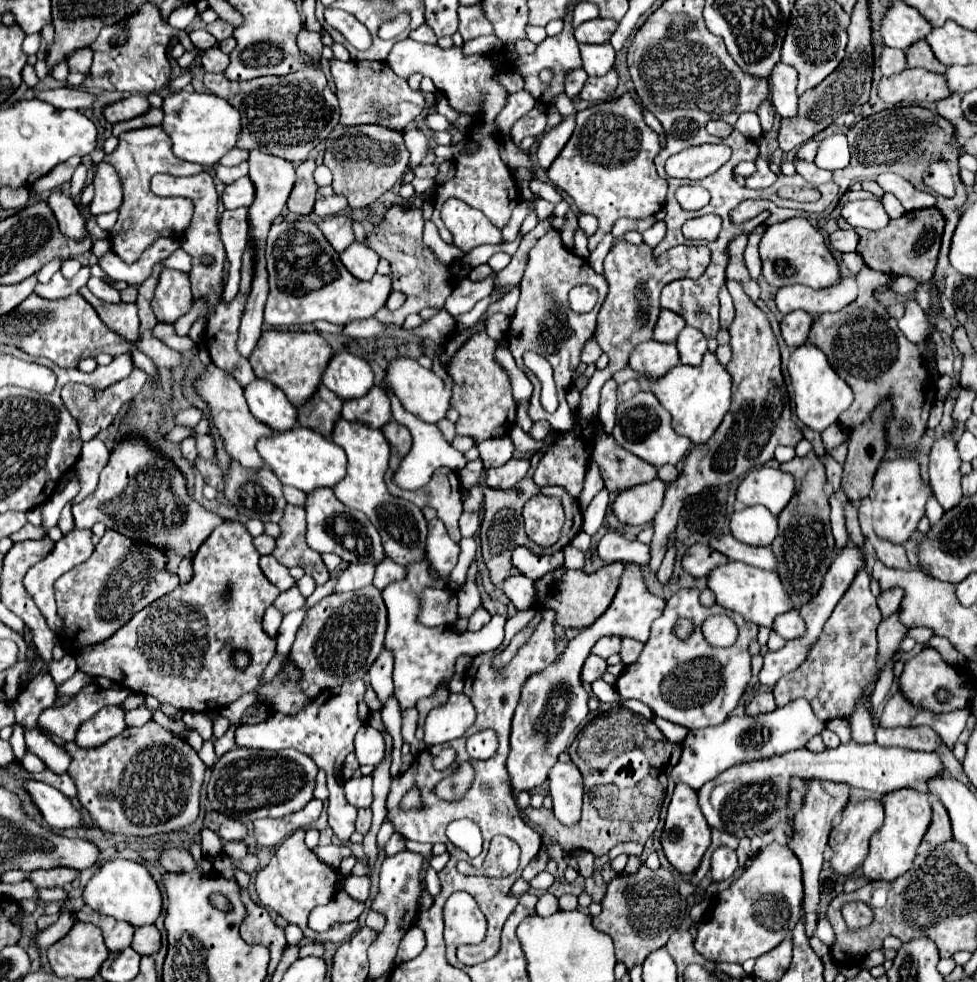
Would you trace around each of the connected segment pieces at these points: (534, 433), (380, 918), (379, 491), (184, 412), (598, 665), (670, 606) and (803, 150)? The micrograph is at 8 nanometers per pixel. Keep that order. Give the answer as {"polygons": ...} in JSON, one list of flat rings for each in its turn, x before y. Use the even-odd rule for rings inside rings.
{"polygons":[[[537,421,537,423,533,423,533,427,531,427,531,431,529,431,529,437,541,441,541,439,547,437,549,431,551,431,551,425,549,425,547,421]],[[369,911,367,913,367,919,365,919,365,923,371,927,371,929,375,929,377,933,381,933,383,931,383,927,385,927,385,915,381,915,381,913,377,913,377,911]],[[339,419,337,427,333,427,331,439,337,445,341,445,347,453,347,475,333,489,337,499,351,509,363,511,369,517,369,521,373,521,373,525,377,527,377,531,383,539,385,553,393,561,397,561,401,565,407,565,411,561,421,561,425,555,427,521,419,507,415,507,413,503,409,503,405,499,393,497,387,491,383,477,389,467,389,443,383,437,383,433,379,429,369,429,365,425,349,423,347,419],[419,515,421,515,421,523,419,523]],[[179,409,173,417,175,425,183,425,183,427,195,427,199,421,201,421,201,411,199,409]],[[589,655,587,657,587,661,585,661,585,665,583,665,583,681,587,681,587,683,593,683,595,679,599,679,603,673,607,671,607,663,605,663,605,659,601,659,601,657,597,657,597,655]],[[681,589,667,601,663,615,651,625,651,637,645,643,641,657,623,669,617,679,617,693,621,699,637,699,645,703,657,717,687,729,717,727,737,707,751,679,749,643,757,639,757,631,759,627,755,623,749,623,741,615,719,605,709,609,699,607,697,589],[711,615,727,615,735,621,739,635,731,647,713,647,703,637,701,625],[681,617,695,621,695,633,687,641,679,641,673,635,673,625]],[[810,140,803,144,799,151,796,153,795,159,813,162,819,148,819,143,819,141]]]}

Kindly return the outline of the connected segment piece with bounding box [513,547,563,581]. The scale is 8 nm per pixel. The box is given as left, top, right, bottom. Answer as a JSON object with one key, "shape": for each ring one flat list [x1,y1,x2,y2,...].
{"shape":[[517,547,513,551,513,567,517,567,519,571,523,571,523,575,527,575,529,579,541,579,543,575,555,571,557,567,563,565,563,550,553,555,543,555,543,557,521,557,521,551,527,551,525,547]]}

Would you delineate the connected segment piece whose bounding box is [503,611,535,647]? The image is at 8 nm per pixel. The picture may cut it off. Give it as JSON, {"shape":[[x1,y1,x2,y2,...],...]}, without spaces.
{"shape":[[525,611,525,613,517,613,515,617,507,619,507,625,505,625,505,635,507,635,507,639,505,639,503,647,511,641,511,635,515,635,517,631,521,631,521,629,529,623,529,619,531,619,533,615,535,615,535,611]]}

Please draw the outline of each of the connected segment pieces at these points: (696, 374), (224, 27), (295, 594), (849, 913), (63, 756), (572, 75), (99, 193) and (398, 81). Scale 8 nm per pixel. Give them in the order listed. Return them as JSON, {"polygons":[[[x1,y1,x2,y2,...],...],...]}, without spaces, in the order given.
{"polygons":[[[707,351,703,355,701,365,691,367,691,365,677,365,661,379,651,379,645,375,639,375,637,371,631,371,629,367,623,367,613,375,613,379,621,385,627,383,629,379,637,379,639,383,645,383,647,391,653,391,657,395,659,403,671,413,671,423,673,429,679,435,685,435,693,443,705,443,713,435,713,431,719,427,723,421,723,415,729,409,731,403,731,377,725,371,725,367,715,359,715,353]],[[215,21,215,23,211,23,211,25,207,25,205,27,215,39,217,39,217,43,221,43,223,39,227,39,227,37,231,37,233,35,233,27,229,25,229,23,225,23,225,21]],[[291,587,289,591,281,593,281,595,275,599,273,605,285,615,285,613,289,613,289,611,295,611,295,609,303,607,303,605,305,605,305,597,299,593,297,587]],[[847,903,842,908,842,915,849,929,867,927,873,921,873,913,865,903]],[[23,727,23,733,25,733,27,749,31,753,35,753,51,771,55,771,55,773,65,773,67,771,67,767,71,763,69,751,65,751,59,745,55,745,51,739,41,735,37,729]],[[583,69,569,71,569,75,565,77,565,93,567,93,569,97,577,97,577,93,581,91,585,79,587,79,587,73,585,73]],[[105,161,97,163,93,185,95,185,95,197,89,205,91,215,109,213,121,205,121,183,119,183,115,169,109,163]],[[331,59,331,75,337,87,337,99,341,109,341,125,365,125,377,123,381,127,393,127,393,131,405,131,405,127,421,115,425,99,419,91,411,89,405,79,397,77,385,61,339,61]]]}

